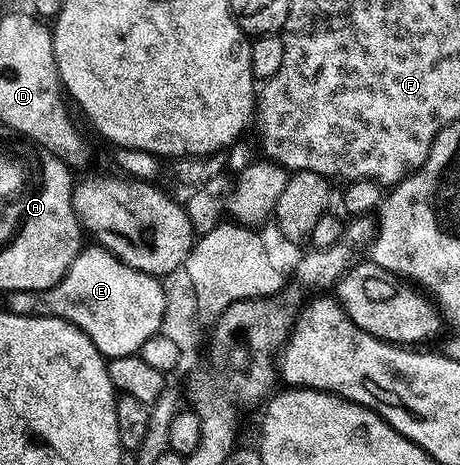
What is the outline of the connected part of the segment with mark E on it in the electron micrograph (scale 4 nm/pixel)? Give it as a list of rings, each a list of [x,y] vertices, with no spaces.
[[[98,244],[84,245],[67,274],[53,288],[43,291],[37,316],[63,318],[93,340],[95,347],[110,360],[138,354],[149,336],[164,329],[167,294],[158,277],[129,268]]]

